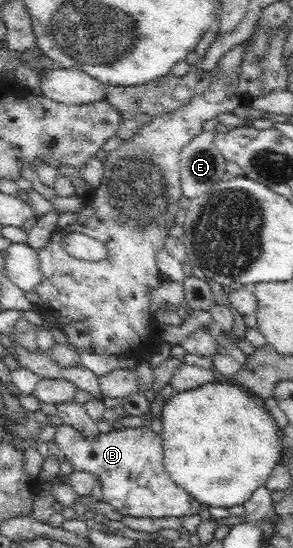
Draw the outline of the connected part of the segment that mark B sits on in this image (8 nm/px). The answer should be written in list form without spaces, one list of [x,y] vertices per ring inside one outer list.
[[[64,424],[56,427],[55,443],[60,455],[69,460],[77,471],[91,473],[102,493],[102,502],[109,504],[119,517],[185,517],[195,515],[199,511],[199,502],[180,488],[166,472],[164,466],[162,437],[149,427],[123,427],[111,432],[97,433],[95,437],[86,437],[82,430]]]

